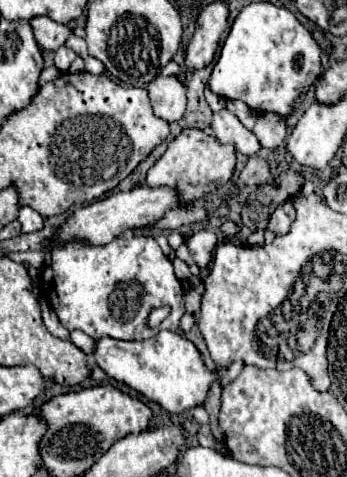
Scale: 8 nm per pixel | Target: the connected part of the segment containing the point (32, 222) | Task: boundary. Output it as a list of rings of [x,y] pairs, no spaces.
[[[30,206],[20,208],[18,220],[22,224],[22,232],[36,232],[36,230],[40,230],[44,226],[44,218]]]

